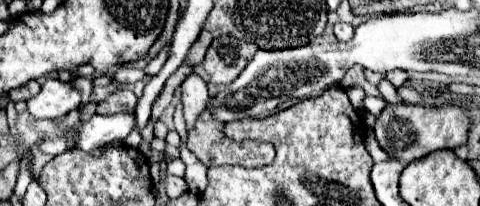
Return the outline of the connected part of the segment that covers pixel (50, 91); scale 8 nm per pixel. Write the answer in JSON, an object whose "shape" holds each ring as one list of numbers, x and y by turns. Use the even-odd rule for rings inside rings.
{"shape":[[48,79,42,91,28,101,28,111,38,119,60,119,70,111,78,109,82,97,72,83,62,83,60,79]]}

